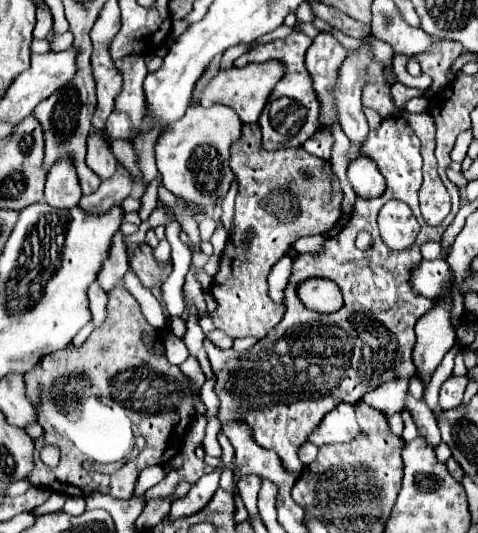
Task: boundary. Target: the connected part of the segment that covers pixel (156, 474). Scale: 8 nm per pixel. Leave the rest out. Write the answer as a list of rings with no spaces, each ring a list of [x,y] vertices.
[[[150,466],[150,468],[146,468],[146,470],[138,476],[134,496],[144,496],[144,494],[146,494],[152,486],[156,486],[164,476],[166,476],[166,468],[164,468],[164,466]]]

